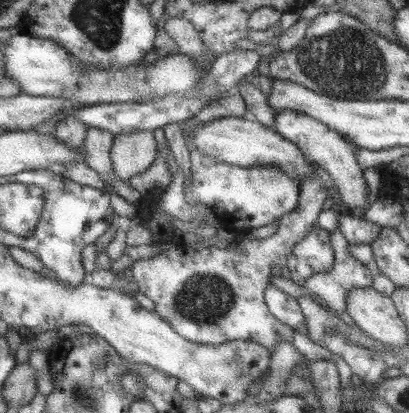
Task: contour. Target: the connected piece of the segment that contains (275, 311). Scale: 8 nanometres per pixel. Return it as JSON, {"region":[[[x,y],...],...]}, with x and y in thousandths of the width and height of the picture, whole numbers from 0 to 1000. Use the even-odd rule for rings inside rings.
{"region":[[[663,685],[653,690],[643,714],[648,714],[658,755],[692,785],[716,799],[746,785],[746,763],[738,758],[729,724],[711,719]]]}

